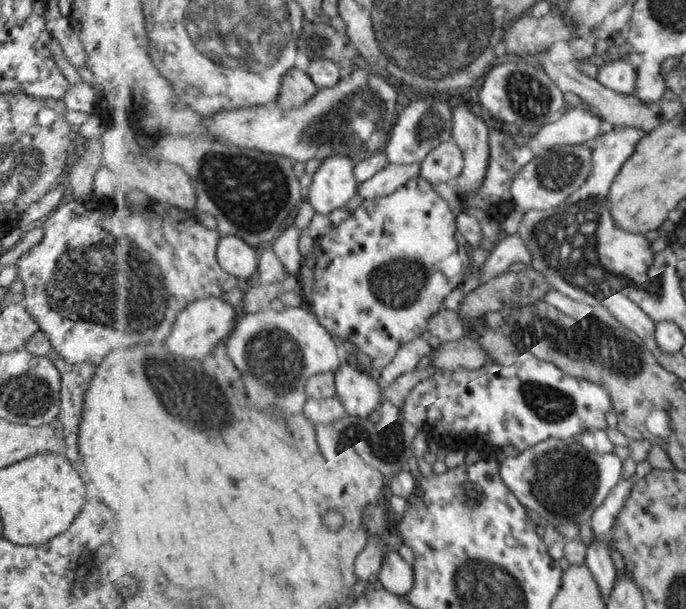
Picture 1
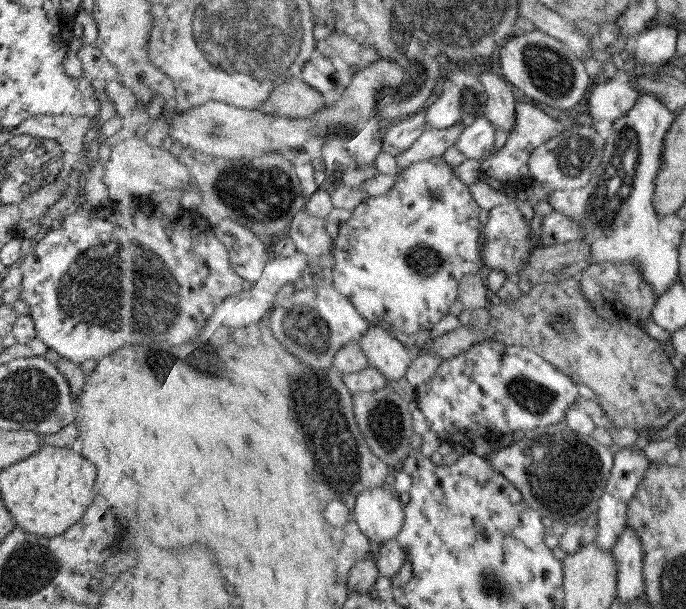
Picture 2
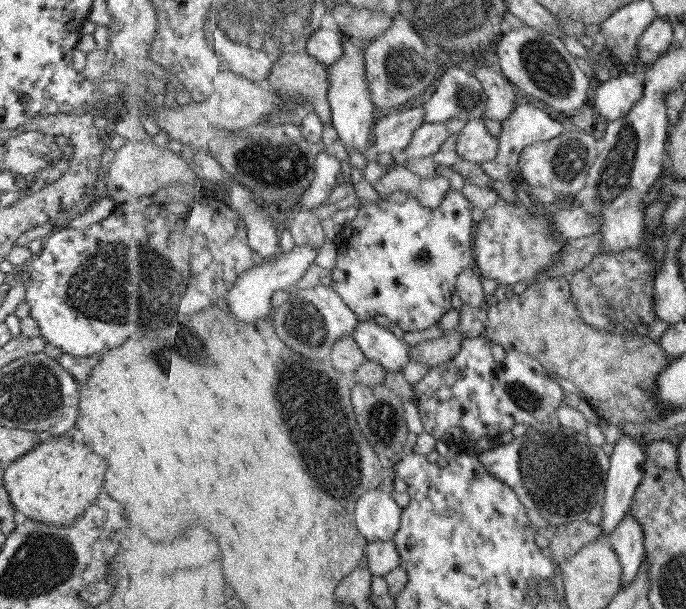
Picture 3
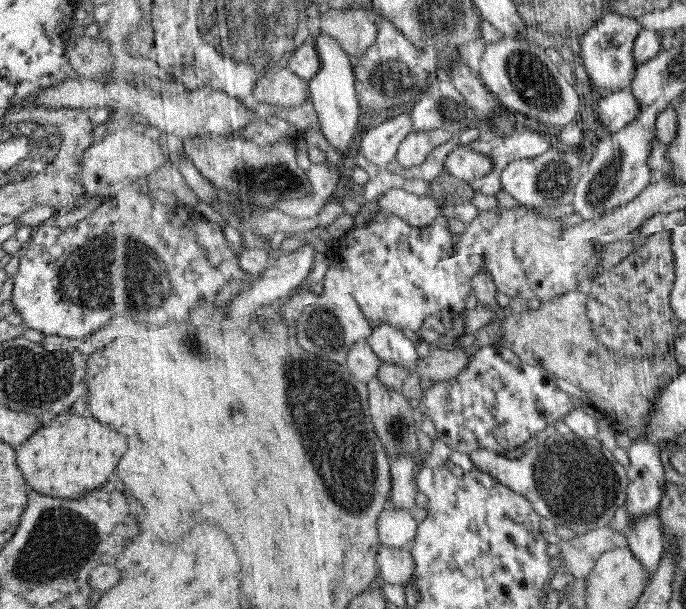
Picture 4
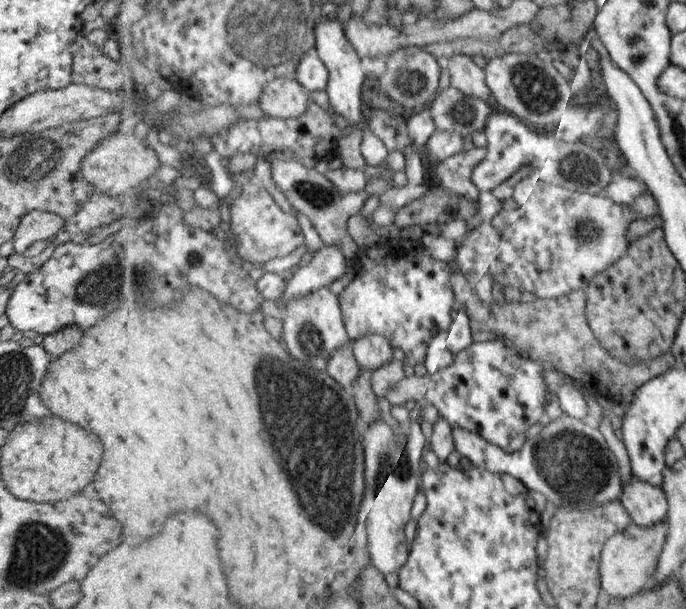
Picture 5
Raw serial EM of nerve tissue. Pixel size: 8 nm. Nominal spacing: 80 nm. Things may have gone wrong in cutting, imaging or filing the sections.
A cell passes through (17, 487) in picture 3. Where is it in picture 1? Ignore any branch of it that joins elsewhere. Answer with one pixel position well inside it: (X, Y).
(38, 498)

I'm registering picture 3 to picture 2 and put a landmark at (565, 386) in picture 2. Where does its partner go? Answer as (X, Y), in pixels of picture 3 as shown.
(558, 387)

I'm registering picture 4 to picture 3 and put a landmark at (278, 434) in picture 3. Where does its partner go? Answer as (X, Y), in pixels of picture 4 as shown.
(292, 444)

